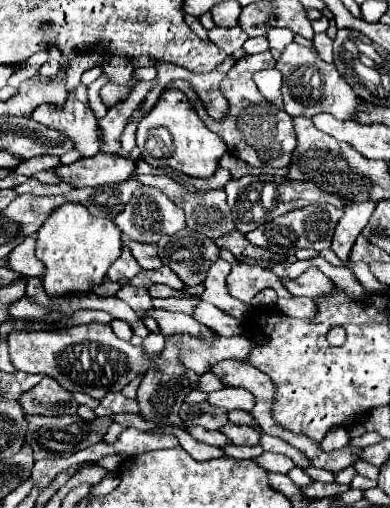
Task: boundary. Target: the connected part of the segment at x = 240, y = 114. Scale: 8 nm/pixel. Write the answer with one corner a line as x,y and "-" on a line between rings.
264,51
258,55
246,55
238,59
220,85
220,91
228,101
228,115
222,121
214,121
206,111
198,111
204,125
224,139
224,143
228,145
228,151
254,167
286,167
296,147
292,117
286,111
276,109
272,103
268,103
260,95
256,83
252,81
252,75
256,71
272,69
274,63
276,61
270,51

